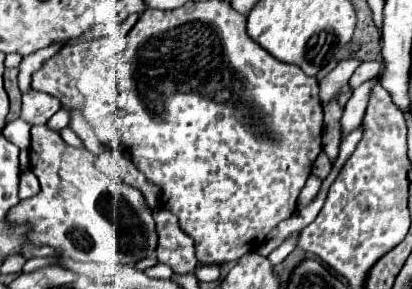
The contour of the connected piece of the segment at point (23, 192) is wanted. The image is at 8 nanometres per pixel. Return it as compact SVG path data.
M31 170L23 172L21 174L21 182L19 182L19 198L21 200L23 198L31 198L37 192L39 192L39 180L37 180L37 176Z

